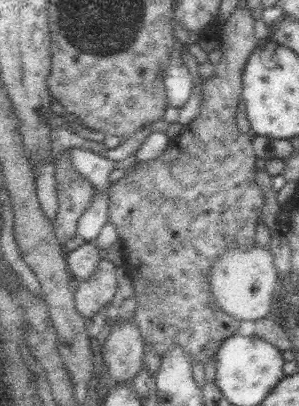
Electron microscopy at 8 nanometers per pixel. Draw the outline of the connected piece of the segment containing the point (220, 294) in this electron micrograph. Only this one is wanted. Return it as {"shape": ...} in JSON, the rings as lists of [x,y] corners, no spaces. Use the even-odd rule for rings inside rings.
{"shape":[[[253,245],[249,251],[239,251],[239,247],[233,247],[225,251],[211,269],[209,277],[215,306],[235,319],[251,320],[261,323],[261,319],[269,319],[271,313],[273,287],[277,279],[282,278],[274,265],[274,257],[265,247]]]}

